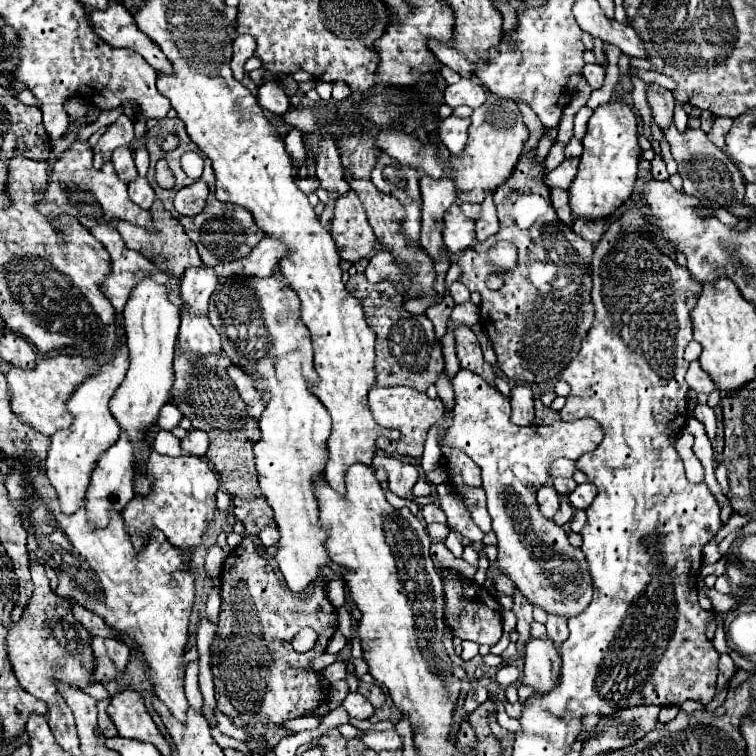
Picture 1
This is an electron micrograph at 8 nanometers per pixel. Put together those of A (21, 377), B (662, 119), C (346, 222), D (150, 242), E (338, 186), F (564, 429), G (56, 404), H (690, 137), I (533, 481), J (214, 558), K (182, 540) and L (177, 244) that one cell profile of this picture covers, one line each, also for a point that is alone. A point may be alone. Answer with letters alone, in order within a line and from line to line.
A G
B
C
D L
E
F I
H
J
K

